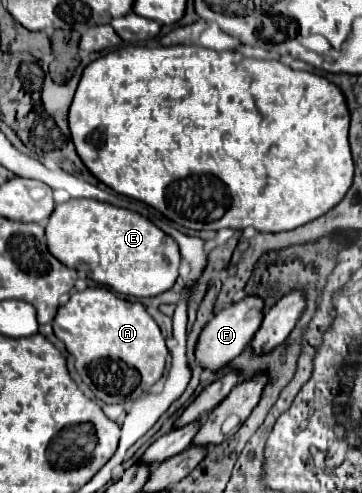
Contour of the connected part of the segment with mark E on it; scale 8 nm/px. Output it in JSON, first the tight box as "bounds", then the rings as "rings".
{"bounds":[46,198,180,296],"rings":[[[72,198],[58,204],[46,224],[50,252],[84,272],[90,280],[112,288],[122,296],[158,296],[170,290],[178,278],[180,248],[142,214],[90,198]]]}

